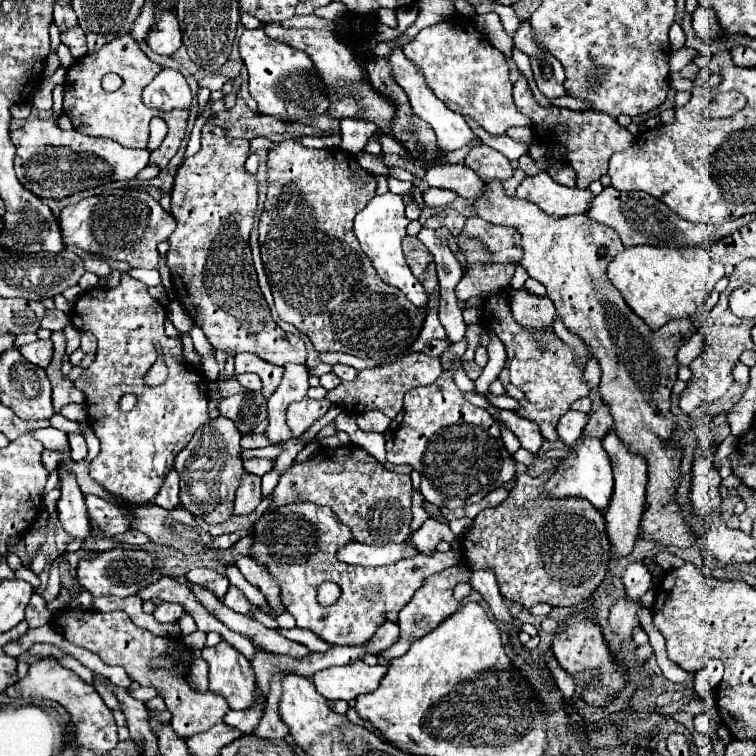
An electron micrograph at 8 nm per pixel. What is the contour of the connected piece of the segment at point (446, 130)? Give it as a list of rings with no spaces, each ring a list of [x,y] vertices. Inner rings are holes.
[[[395,49],[395,51],[389,55],[389,63],[391,63],[391,69],[393,69],[393,79],[395,79],[395,83],[397,83],[399,87],[403,87],[403,91],[407,93],[407,97],[409,97],[409,101],[411,101],[413,113],[415,113],[417,117],[421,117],[423,121],[427,121],[427,123],[435,129],[439,149],[455,151],[455,149],[461,149],[463,145],[467,145],[469,141],[475,139],[475,135],[473,135],[473,131],[469,129],[469,125],[465,123],[465,119],[463,119],[461,115],[453,113],[451,109],[447,109],[447,107],[441,103],[441,99],[435,97],[435,93],[427,87],[421,69],[419,69],[413,61],[409,61],[409,59],[403,55],[401,49]]]

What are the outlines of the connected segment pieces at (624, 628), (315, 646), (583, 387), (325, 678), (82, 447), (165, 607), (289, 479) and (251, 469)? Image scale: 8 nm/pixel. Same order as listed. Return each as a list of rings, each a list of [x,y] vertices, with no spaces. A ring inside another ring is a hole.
[[[629,597],[619,599],[613,607],[611,607],[611,615],[609,615],[609,623],[615,629],[617,635],[621,635],[623,639],[631,639],[631,631],[635,625],[639,625],[637,619],[637,609],[643,607],[635,601],[631,601]]]
[[[295,627],[295,629],[279,629],[279,631],[281,631],[281,635],[285,635],[287,639],[305,645],[309,651],[321,651],[321,653],[325,653],[325,649],[331,649],[331,645],[329,645],[327,641],[321,641],[321,637],[317,637],[317,635],[315,635],[313,631],[309,631],[309,629],[299,629],[299,627]]]
[[[505,291],[493,293],[487,297],[485,315],[481,321],[485,327],[493,329],[507,351],[507,363],[499,373],[499,379],[509,397],[519,401],[517,415],[535,421],[541,427],[541,433],[547,441],[559,441],[557,421],[561,413],[567,413],[569,405],[579,397],[589,395],[587,383],[581,379],[583,369],[573,361],[573,349],[565,345],[551,329],[545,331],[527,331],[511,317],[509,301]]]
[[[353,661],[349,665],[317,671],[313,675],[313,683],[325,699],[351,701],[357,699],[357,695],[361,693],[375,691],[385,673],[385,665],[365,665],[363,661]]]
[[[69,433],[69,447],[71,447],[73,461],[81,461],[87,457],[87,445],[85,445],[85,439],[81,435]]]
[[[159,603],[157,607],[155,607],[155,619],[157,621],[167,621],[167,623],[175,623],[179,617],[181,617],[181,613],[183,613],[183,609],[181,609],[181,605],[177,605],[177,603]]]
[[[352,444],[333,449],[319,449],[313,457],[301,463],[293,463],[281,473],[273,491],[273,503],[269,511],[275,511],[291,503],[315,503],[331,507],[337,519],[347,525],[353,539],[369,545],[403,543],[411,529],[411,477],[387,471],[377,459],[362,448]]]
[[[247,459],[243,465],[245,465],[247,473],[253,473],[257,477],[263,477],[265,473],[269,473],[273,469],[273,461],[269,461],[269,459]]]

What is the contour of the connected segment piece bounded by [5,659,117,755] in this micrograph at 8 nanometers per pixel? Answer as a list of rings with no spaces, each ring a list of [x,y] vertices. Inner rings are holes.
[[[39,659],[31,663],[29,673],[19,679],[15,685],[11,685],[5,691],[9,697],[17,699],[51,699],[57,701],[59,705],[65,707],[65,711],[71,715],[71,721],[75,725],[75,743],[79,747],[91,749],[97,755],[109,753],[117,745],[117,723],[113,719],[113,711],[103,703],[99,693],[95,691],[93,685],[85,683],[77,673],[61,667],[55,659]]]

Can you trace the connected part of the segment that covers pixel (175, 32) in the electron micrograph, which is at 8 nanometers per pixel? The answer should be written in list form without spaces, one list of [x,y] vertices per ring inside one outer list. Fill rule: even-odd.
[[[157,13],[157,25],[153,25],[153,33],[149,33],[145,41],[151,51],[159,55],[173,55],[181,47],[181,29],[175,13]]]

